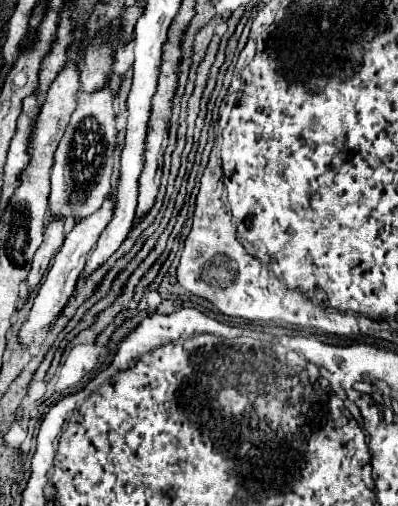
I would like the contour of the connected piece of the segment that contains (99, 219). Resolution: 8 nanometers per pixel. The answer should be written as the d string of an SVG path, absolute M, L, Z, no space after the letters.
M115 188L111 190L111 194L107 196L107 200L103 202L103 206L95 214L87 216L87 220L77 222L73 226L73 230L67 234L67 238L65 238L59 254L55 256L55 260L53 260L53 264L51 264L51 268L49 268L49 272L47 272L47 276L45 276L39 292L37 292L37 298L35 298L33 308L29 312L29 318L27 318L27 322L23 324L23 328L19 332L19 338L21 338L21 342L25 346L31 346L35 332L41 330L41 328L45 328L45 326L49 326L49 324L53 324L57 320L57 316L63 312L63 308L67 304L67 296L71 296L71 292L75 290L75 280L79 278L79 268L83 268L83 260L87 260L87 256L91 254L91 248L95 246L99 234L111 222L113 212L115 212Z

